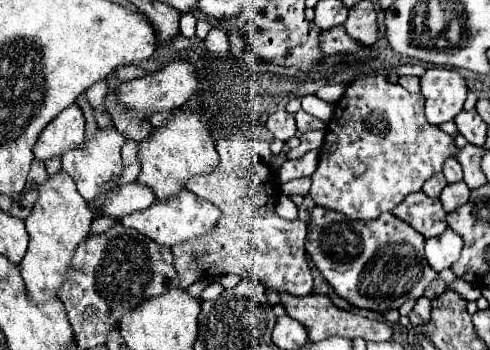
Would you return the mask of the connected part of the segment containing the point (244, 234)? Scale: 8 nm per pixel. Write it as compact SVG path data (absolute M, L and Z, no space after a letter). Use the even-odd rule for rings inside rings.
M235 134L215 140L219 166L211 174L195 176L187 182L187 190L215 204L221 210L219 224L211 234L173 246L173 260L181 280L181 288L189 288L197 280L209 280L223 274L259 280L273 292L307 296L313 290L313 276L307 264L305 240L307 222L283 220L275 214L275 202L281 194L277 174L251 152L249 138Z

